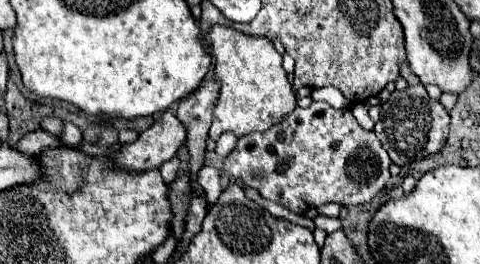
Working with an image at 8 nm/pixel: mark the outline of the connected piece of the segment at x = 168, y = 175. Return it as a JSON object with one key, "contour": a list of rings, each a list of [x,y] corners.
{"contour":[[[178,157],[170,159],[168,163],[162,163],[162,167],[160,167],[160,173],[162,173],[162,179],[164,179],[164,183],[166,183],[166,185],[168,185],[168,183],[172,183],[172,181],[176,179],[178,167],[180,167],[180,161],[178,161]]]}

